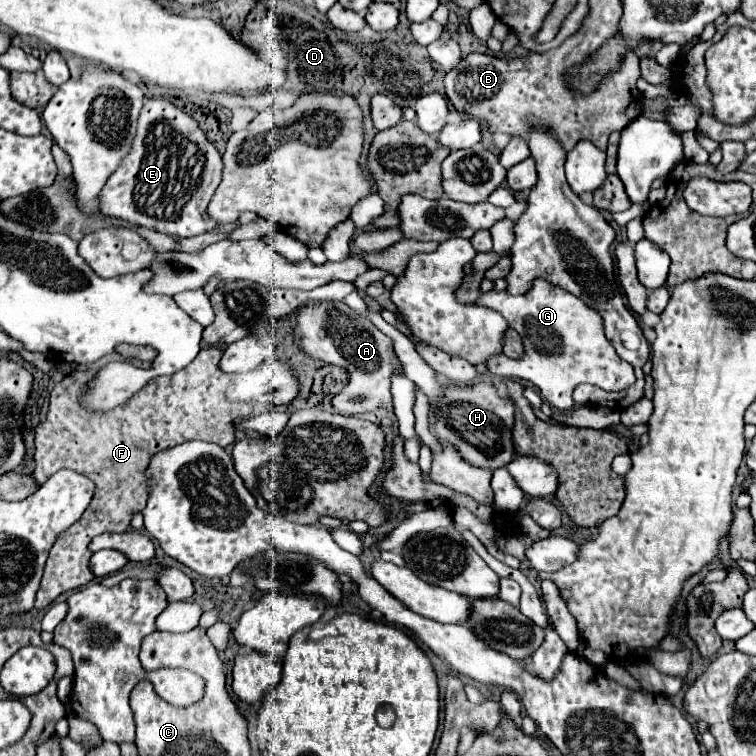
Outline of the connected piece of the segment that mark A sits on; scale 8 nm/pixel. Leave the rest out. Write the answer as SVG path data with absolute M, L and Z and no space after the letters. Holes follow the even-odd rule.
M309 302L307 306L295 310L293 340L305 356L339 366L347 372L347 386L333 398L333 408L339 414L351 416L375 410L393 412L391 376L403 374L403 366L393 350L393 340L373 326L367 316L355 312L345 302ZM353 396L365 396L365 400L355 404L351 402Z

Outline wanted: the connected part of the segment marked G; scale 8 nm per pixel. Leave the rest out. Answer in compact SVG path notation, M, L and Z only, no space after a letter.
M535 280L527 296L507 296L507 292L489 290L477 298L477 304L499 312L507 318L509 328L517 330L523 340L523 356L509 358L503 353L493 354L487 360L491 374L501 378L527 380L541 390L541 398L557 410L573 408L573 390L579 384L595 384L609 392L619 392L635 382L633 368L621 360L605 338L601 316L583 304L577 296L563 292L555 284Z

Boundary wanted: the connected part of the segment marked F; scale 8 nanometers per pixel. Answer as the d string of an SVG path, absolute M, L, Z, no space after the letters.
M205 346L187 368L171 376L149 380L127 404L103 414L87 410L81 404L81 396L103 364L121 360L121 356L103 356L103 360L89 364L87 372L71 372L55 384L49 398L47 418L37 426L35 434L35 478L43 484L57 470L69 468L87 478L95 478L95 496L83 518L53 544L35 600L37 610L47 608L59 594L85 586L95 578L89 570L91 550L87 546L97 534L125 532L129 528L131 514L145 508L149 496L145 472L157 452L179 446L187 440L213 442L223 448L235 442L233 424L237 418L249 418L253 414L253 406L227 400L225 392L233 384L235 374L227 374L219 368L221 356L221 348Z

